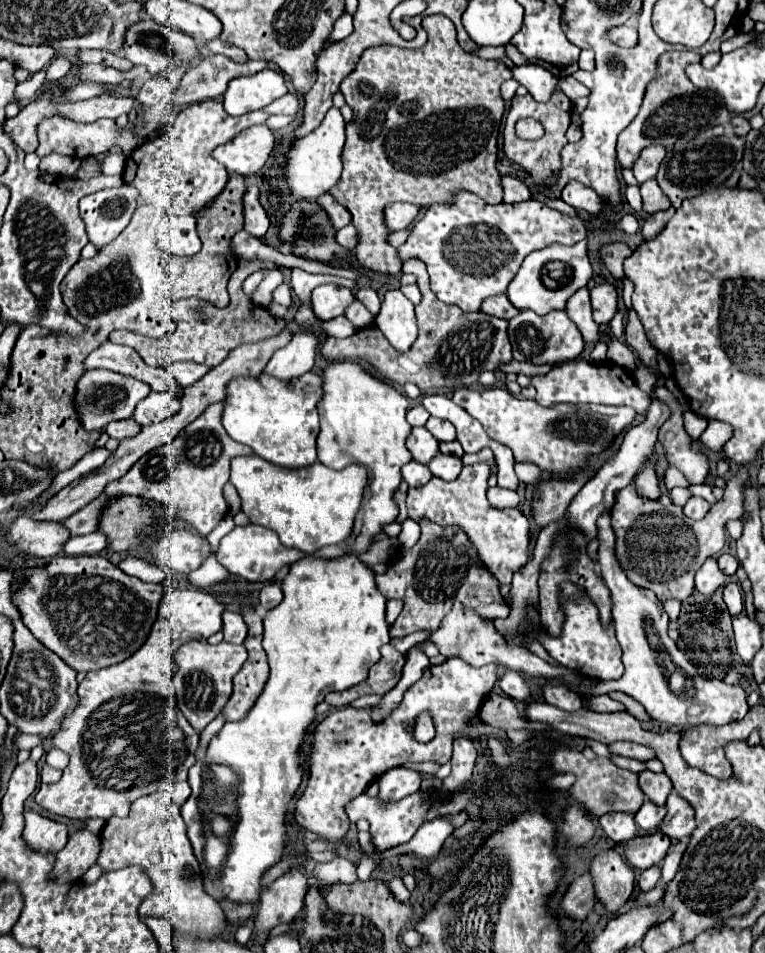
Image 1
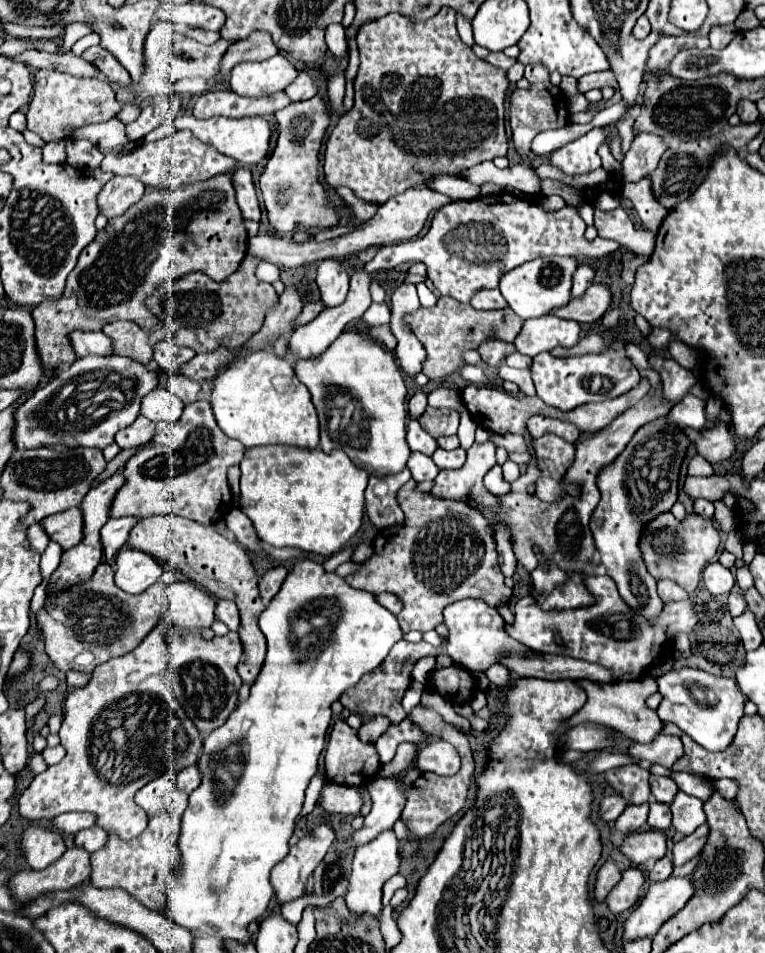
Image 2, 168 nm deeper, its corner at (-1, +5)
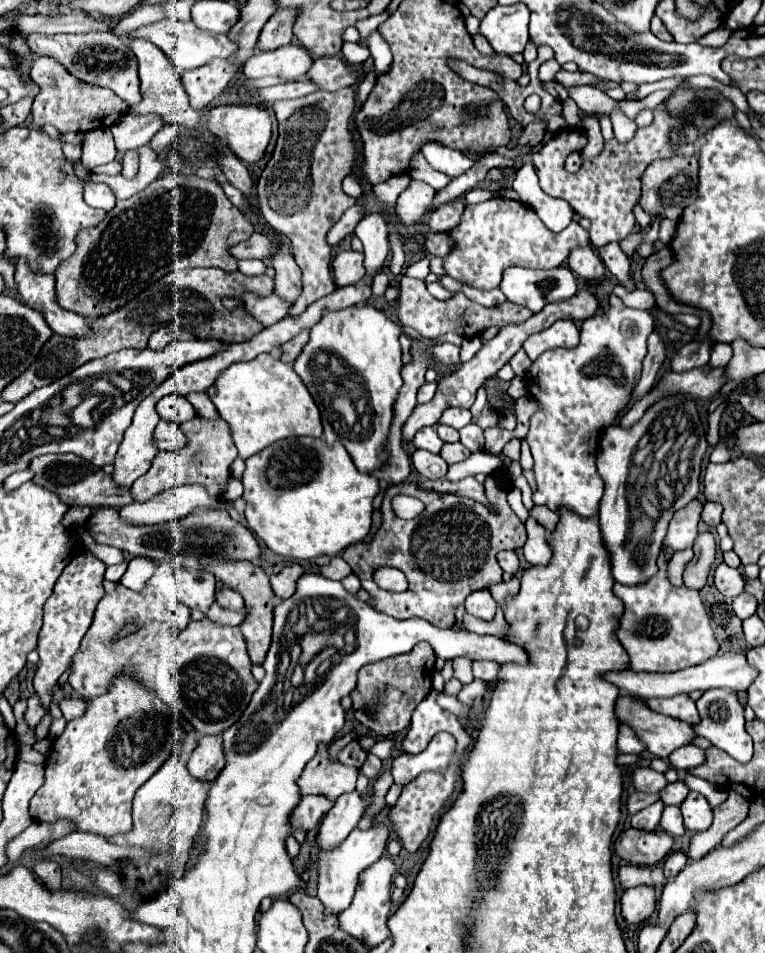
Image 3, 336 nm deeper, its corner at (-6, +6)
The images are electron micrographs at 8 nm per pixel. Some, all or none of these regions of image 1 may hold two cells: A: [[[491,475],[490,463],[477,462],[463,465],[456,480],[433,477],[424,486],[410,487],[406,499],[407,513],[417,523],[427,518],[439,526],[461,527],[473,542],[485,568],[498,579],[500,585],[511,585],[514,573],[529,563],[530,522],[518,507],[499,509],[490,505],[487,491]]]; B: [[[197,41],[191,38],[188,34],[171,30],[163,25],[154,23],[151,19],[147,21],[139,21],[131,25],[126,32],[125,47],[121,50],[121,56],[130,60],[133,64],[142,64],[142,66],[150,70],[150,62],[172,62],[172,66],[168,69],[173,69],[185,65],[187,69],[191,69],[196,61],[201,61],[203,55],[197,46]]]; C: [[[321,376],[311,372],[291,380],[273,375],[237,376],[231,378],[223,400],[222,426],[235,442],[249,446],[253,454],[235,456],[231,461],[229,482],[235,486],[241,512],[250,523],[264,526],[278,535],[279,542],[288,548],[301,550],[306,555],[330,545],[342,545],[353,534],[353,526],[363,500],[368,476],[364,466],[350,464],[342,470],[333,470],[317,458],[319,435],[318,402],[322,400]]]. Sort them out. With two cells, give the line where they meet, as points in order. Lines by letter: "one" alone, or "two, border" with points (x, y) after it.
A: one
B: one
C: two, border (253, 453), (284, 467), (302, 467), (317, 461)

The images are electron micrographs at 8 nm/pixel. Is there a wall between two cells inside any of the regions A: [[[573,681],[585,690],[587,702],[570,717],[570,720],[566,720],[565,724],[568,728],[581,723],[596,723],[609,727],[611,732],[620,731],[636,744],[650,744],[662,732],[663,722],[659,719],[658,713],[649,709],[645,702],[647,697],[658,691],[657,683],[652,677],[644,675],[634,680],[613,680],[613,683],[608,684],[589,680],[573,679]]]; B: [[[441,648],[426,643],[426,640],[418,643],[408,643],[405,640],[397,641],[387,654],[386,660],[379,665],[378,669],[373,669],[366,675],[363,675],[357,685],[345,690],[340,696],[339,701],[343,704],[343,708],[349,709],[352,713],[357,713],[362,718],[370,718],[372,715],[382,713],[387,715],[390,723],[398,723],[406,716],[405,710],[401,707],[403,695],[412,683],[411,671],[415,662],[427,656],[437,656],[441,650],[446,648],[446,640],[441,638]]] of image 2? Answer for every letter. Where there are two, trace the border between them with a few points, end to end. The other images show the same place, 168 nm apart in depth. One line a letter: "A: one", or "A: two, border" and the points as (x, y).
A: one
B: one

